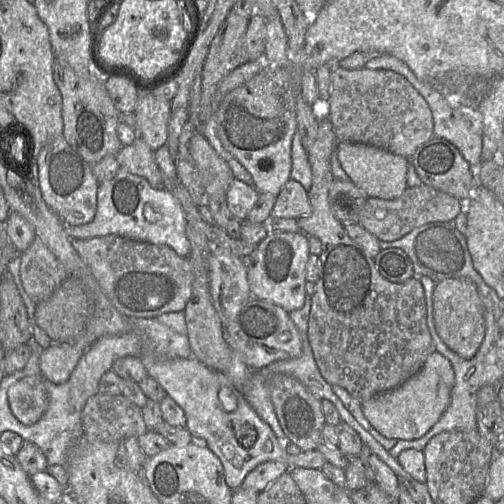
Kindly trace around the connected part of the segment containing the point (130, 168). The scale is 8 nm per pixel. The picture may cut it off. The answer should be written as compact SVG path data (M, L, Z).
M136 138L131 145L121 147L116 159L121 169L145 178L154 188L164 189L162 173L154 153L142 138Z

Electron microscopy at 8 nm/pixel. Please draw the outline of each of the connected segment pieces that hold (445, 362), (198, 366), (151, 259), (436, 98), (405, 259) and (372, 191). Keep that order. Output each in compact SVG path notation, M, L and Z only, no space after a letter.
M438 352L428 356L421 370L399 387L361 404L372 427L387 439L415 440L425 435L450 404L455 374L450 361Z
M144 344L144 349L139 357L146 367L148 375L154 378L167 395L183 409L186 416L186 428L194 440L206 445L220 459L225 481L231 490L235 491L241 487L247 474L263 462L281 462L288 469L321 469L328 462L318 450L302 451L298 455L290 455L286 448L281 446L271 427L260 418L243 393L232 385L224 373L209 368L194 357L162 358L154 354L146 344Z
M118 235L95 236L92 238L73 239L72 245L79 256L89 267L101 290L113 304L113 306L128 318L156 318L165 313L184 311L192 293L193 270L188 258L179 256L172 248L165 245L156 245L148 242L133 240Z
M380 54L370 59L366 65L365 67L368 69L371 67L376 70L390 70L403 76L427 102L433 115L434 136L452 143L458 148L468 163L474 164L476 169L481 169L483 124L481 113L477 108L452 108L444 96L432 84L419 79L405 62L392 55Z
M381 249L373 261L379 273L391 282L403 283L415 276L412 261L402 249Z
M338 142L337 155L350 180L362 189L368 198L393 200L400 197L408 188L409 160L407 158L371 145L352 142Z

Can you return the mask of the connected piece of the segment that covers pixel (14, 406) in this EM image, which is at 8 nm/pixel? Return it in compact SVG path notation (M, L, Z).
M42 375L24 377L8 389L8 402L13 415L23 425L35 424L48 406L48 394Z

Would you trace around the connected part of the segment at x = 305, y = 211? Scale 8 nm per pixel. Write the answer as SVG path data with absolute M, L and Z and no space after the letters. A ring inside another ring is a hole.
M290 179L277 196L271 218L297 219L310 214L308 191L298 181Z

